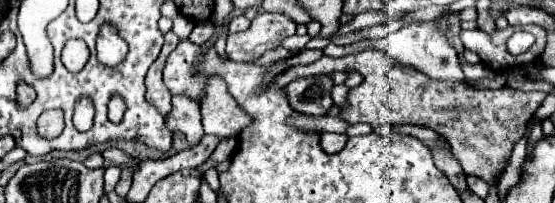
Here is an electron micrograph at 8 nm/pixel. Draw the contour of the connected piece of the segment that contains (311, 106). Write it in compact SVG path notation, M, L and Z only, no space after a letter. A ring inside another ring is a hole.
M331 75L301 77L287 85L287 95L291 97L291 105L295 105L295 111L305 115L325 115L333 105L333 87Z

